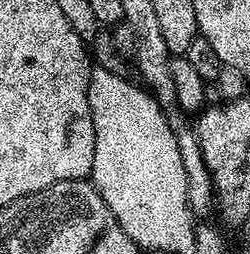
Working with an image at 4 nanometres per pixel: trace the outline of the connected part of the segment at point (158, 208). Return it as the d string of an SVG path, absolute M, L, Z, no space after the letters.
M100 69L94 70L89 76L89 111L93 115L97 134L91 182L125 231L189 231L191 212L187 177L180 163L175 128L153 95L144 86L136 83L136 87L127 80L125 75L114 75L112 71Z

